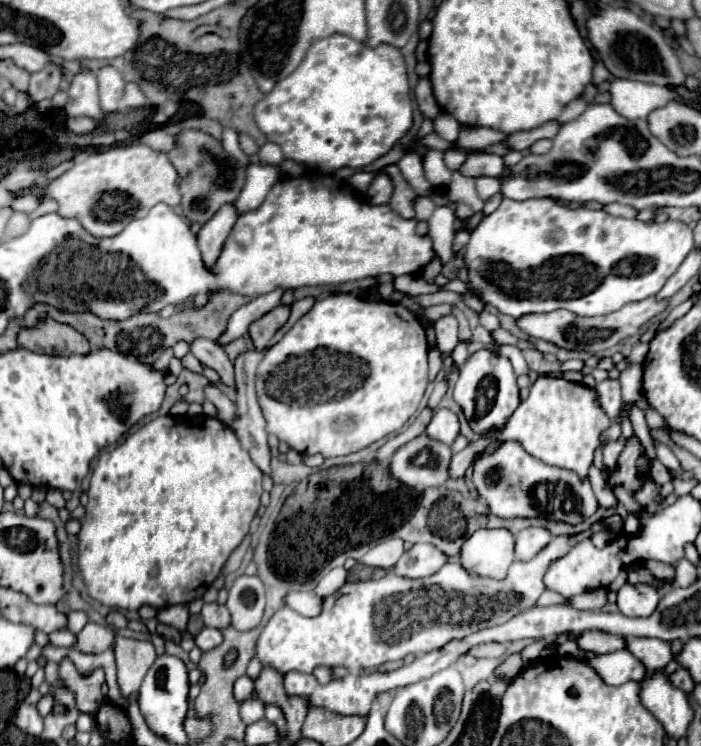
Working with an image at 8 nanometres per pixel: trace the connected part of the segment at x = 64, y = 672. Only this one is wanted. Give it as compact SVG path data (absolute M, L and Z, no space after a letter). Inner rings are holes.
M64 658L60 662L60 678L64 678L68 688L74 692L78 700L78 712L90 712L94 716L104 696L100 692L100 684L104 682L104 670L98 668L90 676L82 676L72 664L72 660Z

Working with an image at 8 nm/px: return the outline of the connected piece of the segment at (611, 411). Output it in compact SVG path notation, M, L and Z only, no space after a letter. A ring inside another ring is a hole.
M604 380L604 382L596 384L596 390L598 390L598 394L600 394L598 402L600 402L602 408L606 410L606 414L608 414L610 418L616 418L620 406L622 406L620 382L618 382L618 380Z

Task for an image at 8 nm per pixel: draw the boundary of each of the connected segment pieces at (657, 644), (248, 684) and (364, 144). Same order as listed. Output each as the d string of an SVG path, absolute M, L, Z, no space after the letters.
M632 638L628 642L628 650L640 658L648 670L664 670L670 662L676 660L670 642L658 638Z
M248 674L240 676L240 678L234 682L234 698L236 698L236 702L242 704L244 700L252 698L252 694L254 694L254 680L252 680Z
M344 34L312 42L302 64L256 104L254 114L258 128L282 148L284 158L304 162L324 174L332 174L342 166L364 168L386 154L412 126L412 100L402 52L388 44L370 48Z

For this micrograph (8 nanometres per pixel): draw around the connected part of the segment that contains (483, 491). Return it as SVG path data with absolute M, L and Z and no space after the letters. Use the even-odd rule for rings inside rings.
M512 440L502 442L498 450L494 450L492 454L484 456L482 460L478 460L474 464L474 486L480 494L480 498L486 500L488 508L496 516L502 516L502 518L516 518L516 516L536 518L536 516L542 516L542 518L548 518L548 520L562 520L562 522L568 522L568 524L578 524L584 518L588 518L590 514L594 514L594 510L598 508L598 500L596 500L588 480L580 482L580 478L574 472L540 462L538 458L530 456L522 448L522 444L512 442Z

